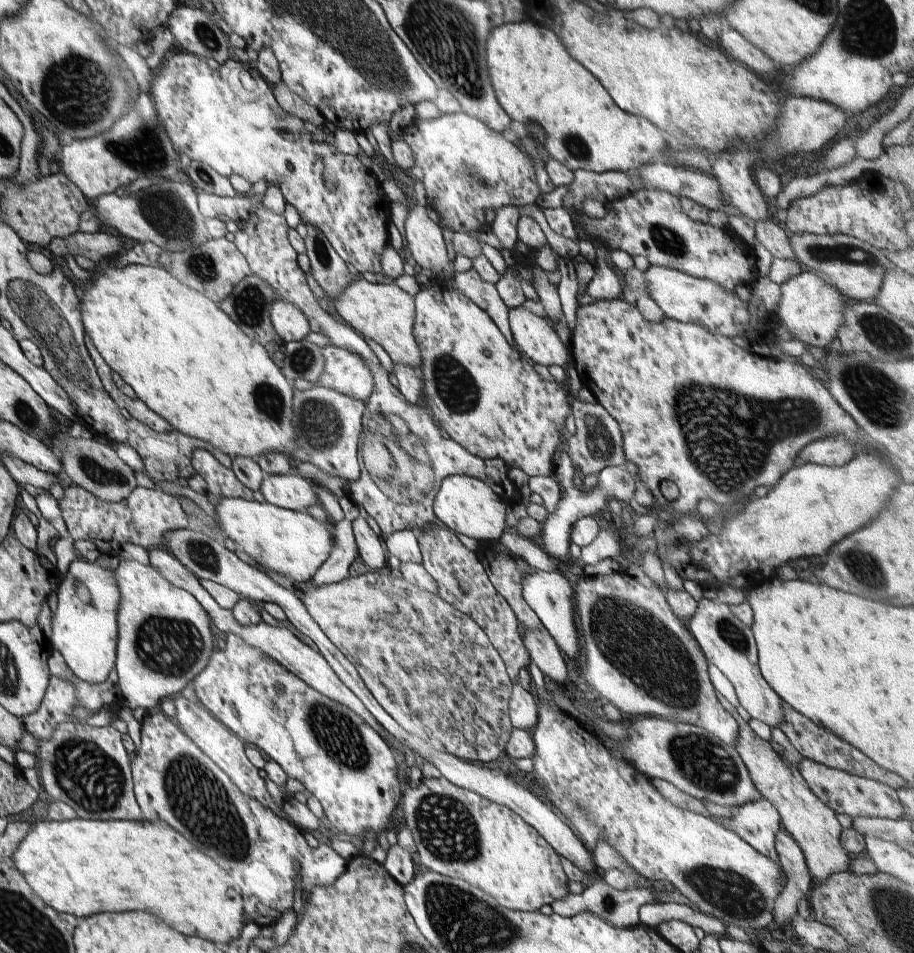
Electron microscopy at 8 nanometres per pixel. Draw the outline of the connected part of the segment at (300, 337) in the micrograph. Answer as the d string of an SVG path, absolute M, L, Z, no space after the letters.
M276 300L272 303L270 316L274 328L284 342L305 342L311 330L307 316L291 302Z

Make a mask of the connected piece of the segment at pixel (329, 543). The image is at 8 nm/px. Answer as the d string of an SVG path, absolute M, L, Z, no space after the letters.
M223 498L215 505L221 529L236 546L248 553L259 565L298 582L311 580L314 573L328 560L333 549L333 531L307 512L283 509L269 502L245 501L243 498Z

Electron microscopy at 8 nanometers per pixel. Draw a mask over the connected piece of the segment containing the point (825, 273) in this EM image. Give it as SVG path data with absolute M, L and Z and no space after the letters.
M790 233L789 241L802 269L812 270L823 279L834 283L848 301L874 302L882 288L886 271L896 268L881 250L856 237L840 234Z

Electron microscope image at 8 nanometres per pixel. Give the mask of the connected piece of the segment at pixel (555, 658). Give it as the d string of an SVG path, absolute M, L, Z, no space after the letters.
M542 628L522 632L522 634L523 643L531 656L531 662L538 666L544 676L548 676L563 687L568 678L566 662L560 647L550 633Z

